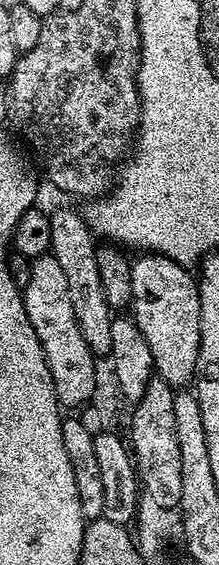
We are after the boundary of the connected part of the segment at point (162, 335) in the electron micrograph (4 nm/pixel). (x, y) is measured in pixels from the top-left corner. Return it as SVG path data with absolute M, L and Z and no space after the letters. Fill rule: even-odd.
M143 252L139 259L131 262L131 279L133 280L133 296L130 309L141 336L145 336L145 344L149 344L149 352L153 352L155 373L172 388L187 388L196 381L199 369L199 345L201 344L201 300L199 299L199 282L191 275L192 271L179 262L169 260L164 254Z

